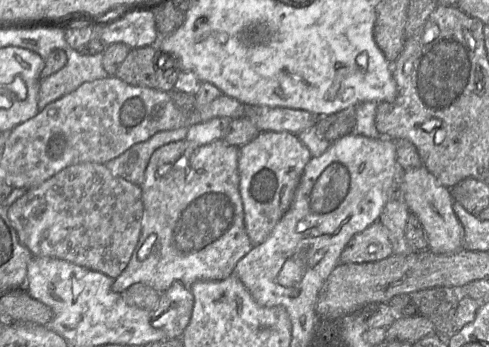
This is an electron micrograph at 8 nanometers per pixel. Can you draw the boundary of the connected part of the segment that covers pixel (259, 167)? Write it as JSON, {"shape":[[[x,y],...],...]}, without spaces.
{"shape":[[[261,131],[252,141],[239,147],[239,191],[245,228],[254,246],[267,239],[289,209],[304,168],[311,158],[309,149],[290,132]]]}

